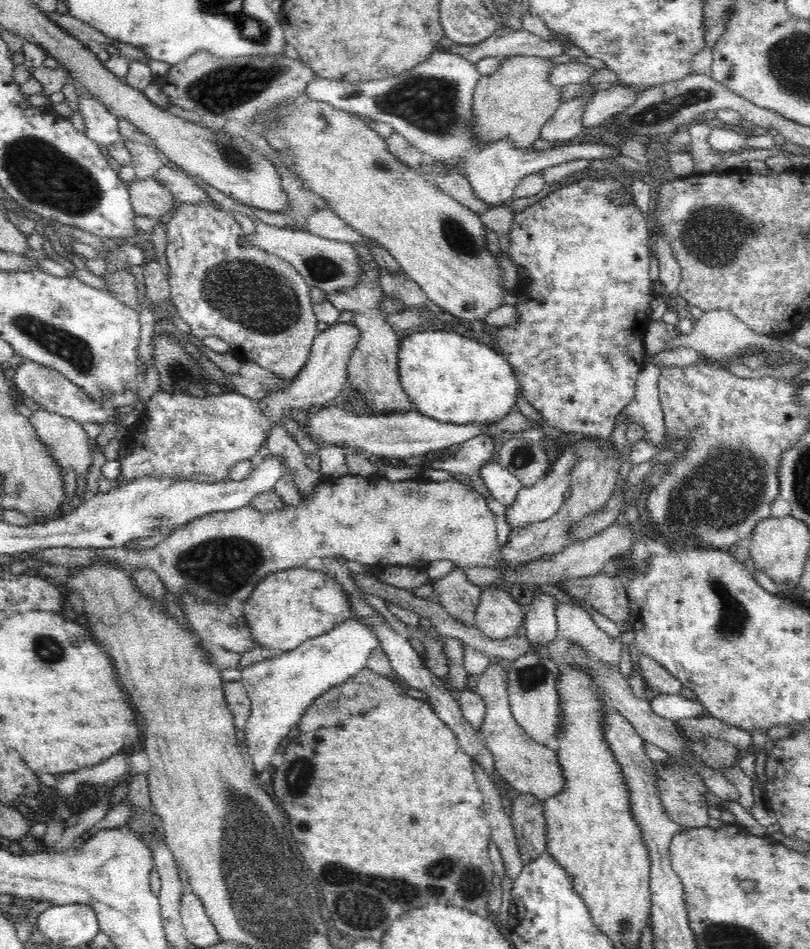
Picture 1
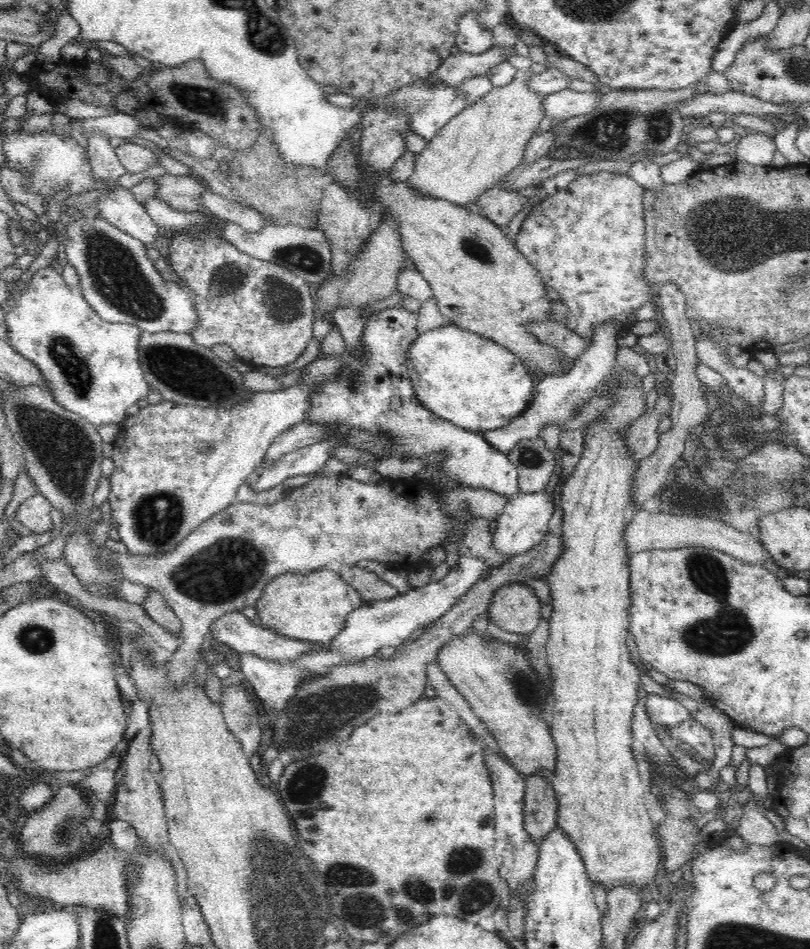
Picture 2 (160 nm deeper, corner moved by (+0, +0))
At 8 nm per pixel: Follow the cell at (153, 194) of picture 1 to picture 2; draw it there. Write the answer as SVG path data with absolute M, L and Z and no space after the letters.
M166 173L158 178L159 188L156 196L161 202L172 206L182 212L194 212L200 210L202 198L206 190L209 190L196 176L176 176Z

